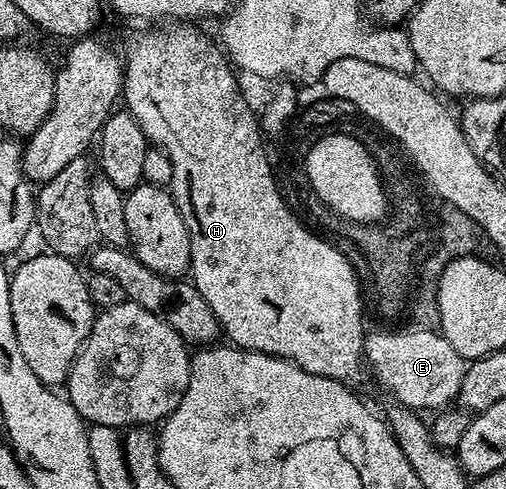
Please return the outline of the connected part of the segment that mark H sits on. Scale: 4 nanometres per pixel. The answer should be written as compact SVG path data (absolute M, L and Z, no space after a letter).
M173 21L168 24L169 27L166 31L145 31L138 39L133 39L126 45L125 51L123 50L123 103L127 110L133 114L135 121L139 121L139 125L143 129L146 139L154 148L160 148L164 151L166 157L170 159L173 166L173 181L171 184L171 194L174 201L177 202L179 213L183 217L183 221L189 230L189 240L191 241L191 261L189 262L189 271L191 272L191 282L196 287L197 292L203 297L203 301L207 301L207 305L211 305L211 313L215 313L215 317L221 322L221 329L224 338L228 340L232 346L239 347L243 351L258 351L264 355L274 355L277 359L288 359L290 363L294 363L297 367L301 367L307 373L315 373L319 377L327 377L328 379L337 379L340 383L346 385L354 385L361 379L361 374L366 374L367 364L365 361L365 340L367 338L367 330L365 331L365 315L361 312L361 287L359 282L358 272L355 270L354 264L348 255L344 255L340 249L332 242L320 239L313 231L308 231L299 220L293 216L293 211L289 208L287 200L281 196L281 191L277 188L277 179L273 176L273 167L269 164L269 159L265 156L265 151L261 148L261 135L263 136L263 128L259 122L258 112L247 105L244 100L244 95L238 90L238 76L235 74L234 68L231 66L230 60L227 58L226 52L222 50L216 42L212 43L203 32L200 31L200 26L194 25L189 21Z

